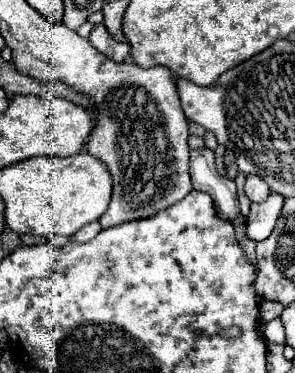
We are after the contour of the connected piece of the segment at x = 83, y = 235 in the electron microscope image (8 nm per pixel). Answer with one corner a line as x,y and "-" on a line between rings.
93,222
93,224
87,224
87,226
83,226
75,236
71,236
71,240
73,242
87,242
87,240
91,240
97,232
101,232
103,228
101,228
101,224
99,222

